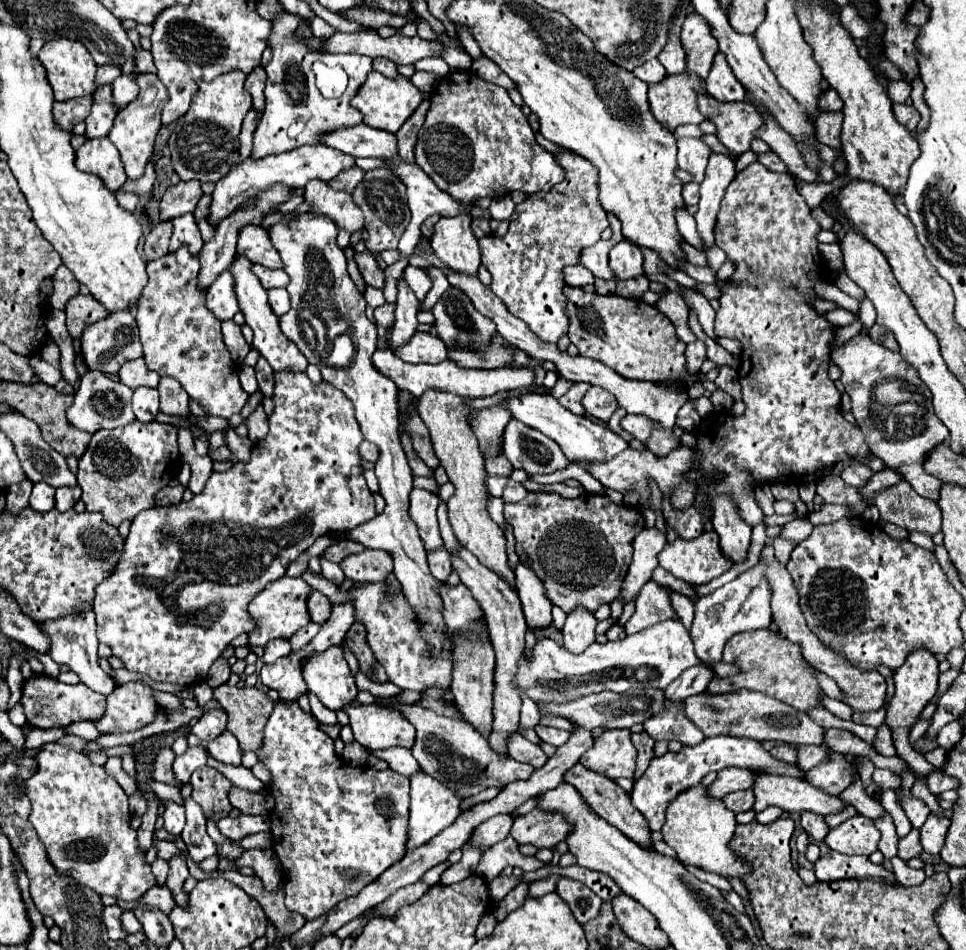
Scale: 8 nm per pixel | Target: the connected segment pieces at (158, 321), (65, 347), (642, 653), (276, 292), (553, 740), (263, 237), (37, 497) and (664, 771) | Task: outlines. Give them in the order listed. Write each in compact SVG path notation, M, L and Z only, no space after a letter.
M182 245L178 251L150 261L146 267L150 281L144 289L144 299L140 299L136 323L140 329L140 341L144 345L144 361L148 369L158 371L160 377L172 377L176 379L190 399L194 399L208 415L230 419L234 413L240 413L242 407L248 403L250 395L242 389L238 379L236 363L232 361L230 351L226 349L222 341L222 321L212 315L212 311L206 307L206 287L198 285L198 273L200 273L200 253L192 255L188 251L188 245Z
M52 309L48 319L46 319L46 329L50 333L50 337L54 339L54 343L60 347L60 355L62 355L62 377L74 385L78 381L78 373L74 369L74 347L72 347L72 337L66 329L66 315L60 309Z
M666 619L656 627L628 635L624 641L594 641L580 655L572 655L564 645L550 637L542 637L530 653L522 653L514 673L514 683L520 695L526 693L534 703L568 703L600 691L624 693L646 687L666 689L684 669L696 663L698 659L688 629L680 619Z
M270 289L268 291L268 303L272 307L272 311L282 317L288 309L290 309L290 299L288 299L288 291L286 289Z
M536 725L534 729L536 729L536 733L538 733L538 737L540 737L542 741L546 741L546 743L550 743L550 745L554 745L554 747L564 745L564 743L568 741L568 737L570 737L570 733L568 733L568 731L564 731L564 729L542 727L542 725Z
M244 225L238 233L238 251L246 255L252 263L262 263L266 267L282 267L282 259L270 241L270 235L260 225Z
M36 483L30 495L30 507L34 511L50 511L54 509L54 489L48 483Z
M710 737L698 745L682 747L678 753L668 751L662 757L652 757L644 775L634 781L634 789L630 793L632 805L646 817L650 831L660 831L664 825L664 819L666 819L668 805L680 793L684 793L690 787L694 787L696 783L700 783L706 773L720 771L726 767L744 767L744 769L764 771L766 775L790 775L796 779L804 779L804 773L796 765L782 763L780 759L772 757L770 751L766 751L762 747L762 743L758 743L758 741L746 741L746 739L734 739L734 737Z

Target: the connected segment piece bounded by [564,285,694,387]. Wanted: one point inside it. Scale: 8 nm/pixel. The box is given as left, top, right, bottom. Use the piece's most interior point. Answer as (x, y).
(637, 342)

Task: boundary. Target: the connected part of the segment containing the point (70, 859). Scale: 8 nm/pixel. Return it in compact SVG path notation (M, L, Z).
M58 743L43 745L36 755L36 762L36 773L26 781L26 795L32 803L32 813L28 819L44 843L54 869L58 873L72 875L80 885L90 887L98 895L112 895L122 901L136 901L152 885L156 885L150 865L144 861L144 853L138 851L136 831L130 827L132 815L128 809L128 795L118 781L110 777L104 767L90 763L84 753Z

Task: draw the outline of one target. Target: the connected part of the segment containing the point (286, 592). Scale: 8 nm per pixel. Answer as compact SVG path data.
M280 577L272 583L268 583L264 587L264 591L260 591L248 605L248 615L254 619L256 629L252 629L248 633L248 645L254 647L266 647L268 641L276 639L276 637L284 637L290 639L298 629L302 629L304 625L310 623L310 615L306 609L306 599L310 595L310 587L308 583L304 583L304 579L300 577Z

